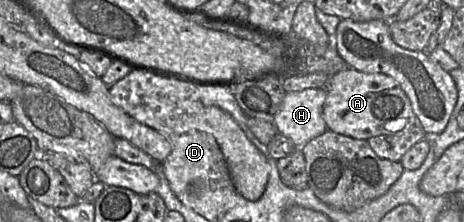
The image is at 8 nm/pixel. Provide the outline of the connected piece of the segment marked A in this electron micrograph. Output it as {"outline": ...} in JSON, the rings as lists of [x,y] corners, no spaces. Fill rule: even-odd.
{"outline":[[[347,67],[332,75],[325,89],[327,96],[322,113],[327,130],[367,140],[382,134],[405,132],[409,127],[418,124],[407,95],[388,75],[365,73]]]}

